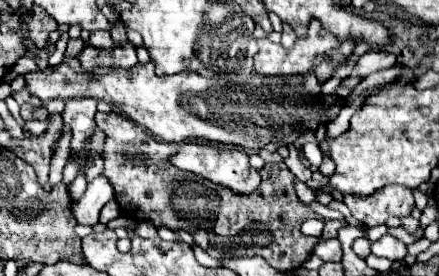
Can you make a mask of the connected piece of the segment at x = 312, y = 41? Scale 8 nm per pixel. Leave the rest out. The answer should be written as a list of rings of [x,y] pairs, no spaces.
[[[310,23],[306,39],[298,39],[294,47],[286,49],[268,39],[258,39],[260,51],[254,55],[254,69],[258,75],[298,75],[314,69],[314,59],[324,55],[322,37],[332,37],[322,31],[318,23]]]

